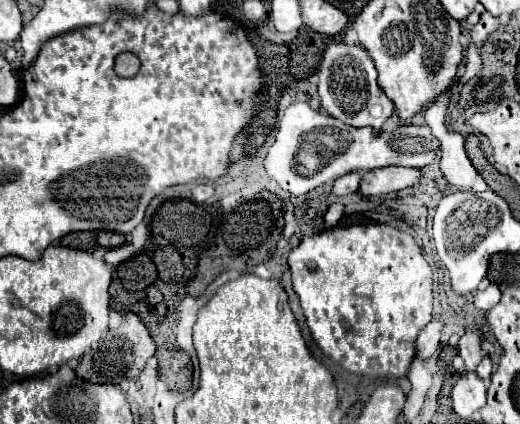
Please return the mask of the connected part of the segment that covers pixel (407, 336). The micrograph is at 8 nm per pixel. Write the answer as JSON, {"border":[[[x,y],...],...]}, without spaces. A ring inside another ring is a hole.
{"border":[[[379,223],[332,227],[306,237],[292,249],[288,265],[307,326],[328,357],[356,375],[406,377],[416,355],[416,337],[432,319],[432,269],[408,233]]]}

